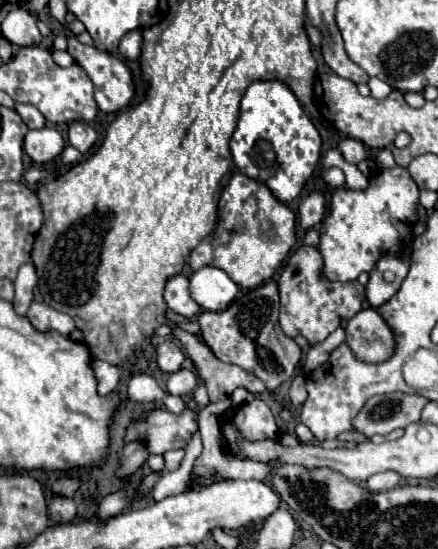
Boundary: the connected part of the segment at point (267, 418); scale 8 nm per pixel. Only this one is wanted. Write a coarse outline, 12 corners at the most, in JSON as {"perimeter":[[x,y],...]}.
{"perimeter":[[260,398],[234,410],[232,424],[248,440],[280,436]]}

